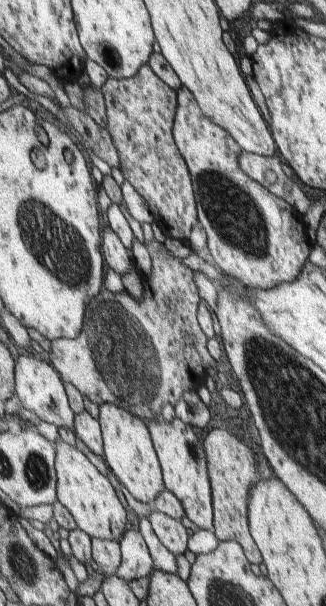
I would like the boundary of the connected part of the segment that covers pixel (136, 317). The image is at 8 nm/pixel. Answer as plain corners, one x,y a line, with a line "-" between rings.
156,238
145,242
145,246
152,260
152,270
147,274
150,286
145,294
147,300
131,299
125,290
113,293
104,288
88,304
83,332
74,339
51,342
52,352
46,357
65,383
74,384
97,405
111,403
123,407
149,424
150,421
162,418
165,404
176,408
186,391
210,385
208,369
217,366
217,360
207,350
207,339
210,336
205,334
198,319
202,300
193,270
170,251
166,251
164,244

